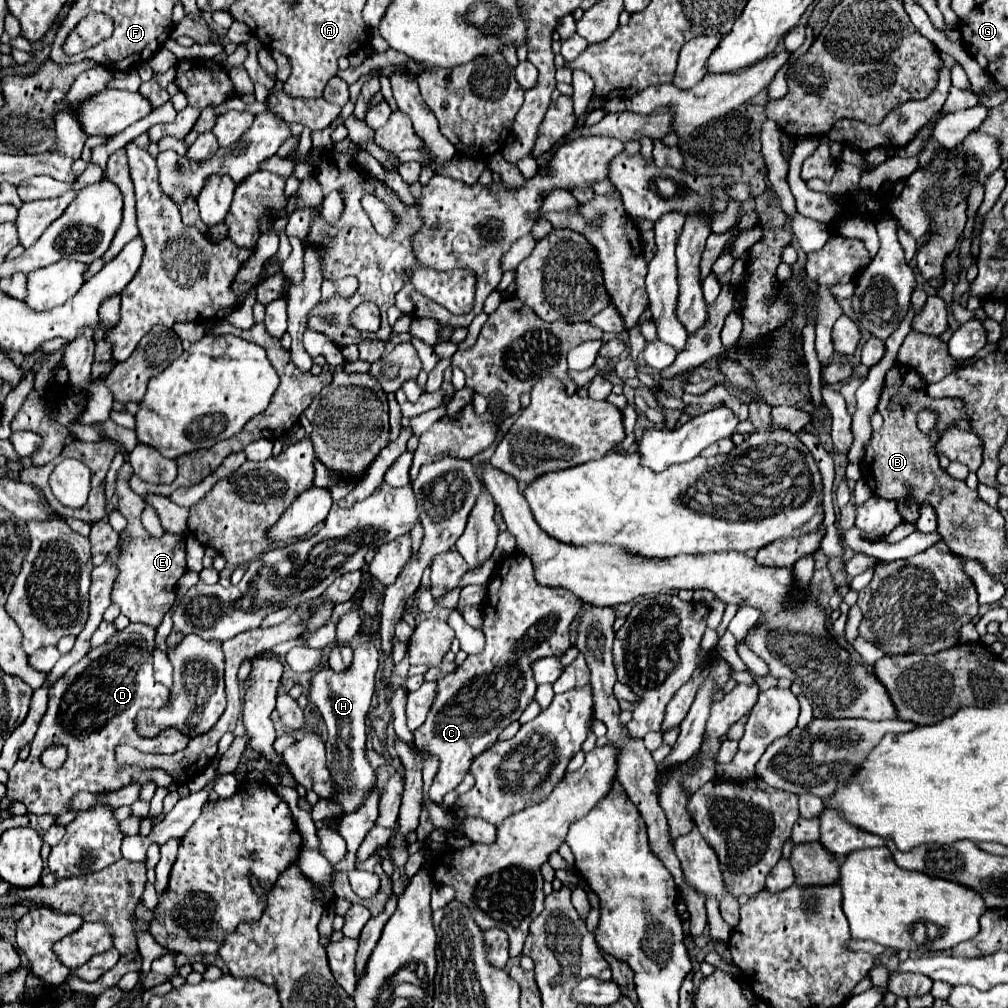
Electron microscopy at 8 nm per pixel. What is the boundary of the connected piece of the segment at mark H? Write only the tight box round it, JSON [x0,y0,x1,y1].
[308,641,380,815]

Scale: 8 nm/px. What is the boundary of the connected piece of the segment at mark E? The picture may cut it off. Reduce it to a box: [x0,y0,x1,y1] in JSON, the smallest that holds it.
[112,465,186,628]

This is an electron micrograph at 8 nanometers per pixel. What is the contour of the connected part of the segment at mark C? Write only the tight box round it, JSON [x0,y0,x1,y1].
[414,553,582,805]

